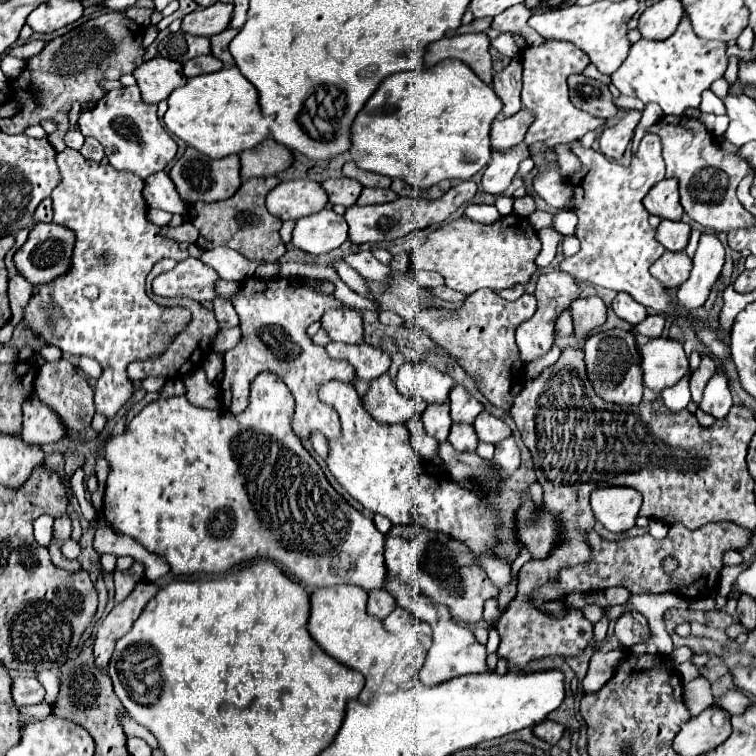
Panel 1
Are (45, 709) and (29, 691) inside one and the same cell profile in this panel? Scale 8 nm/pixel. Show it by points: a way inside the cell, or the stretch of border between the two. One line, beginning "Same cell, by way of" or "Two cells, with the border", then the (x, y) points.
Two cells, with the border (21, 707), (38, 705), (44, 701)

